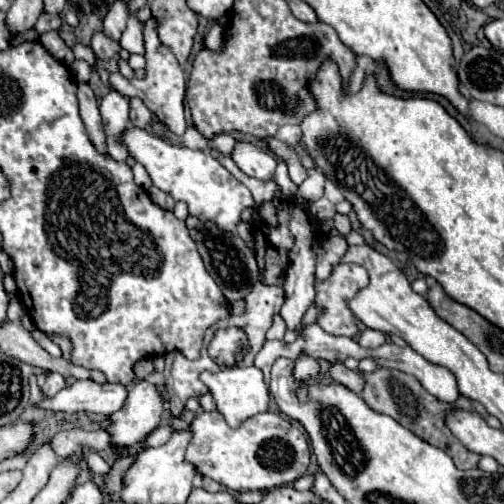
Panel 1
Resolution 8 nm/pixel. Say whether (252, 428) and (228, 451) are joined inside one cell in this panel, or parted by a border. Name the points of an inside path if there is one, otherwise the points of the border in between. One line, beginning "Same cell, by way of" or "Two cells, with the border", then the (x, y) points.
Same cell, by way of (256, 439)

